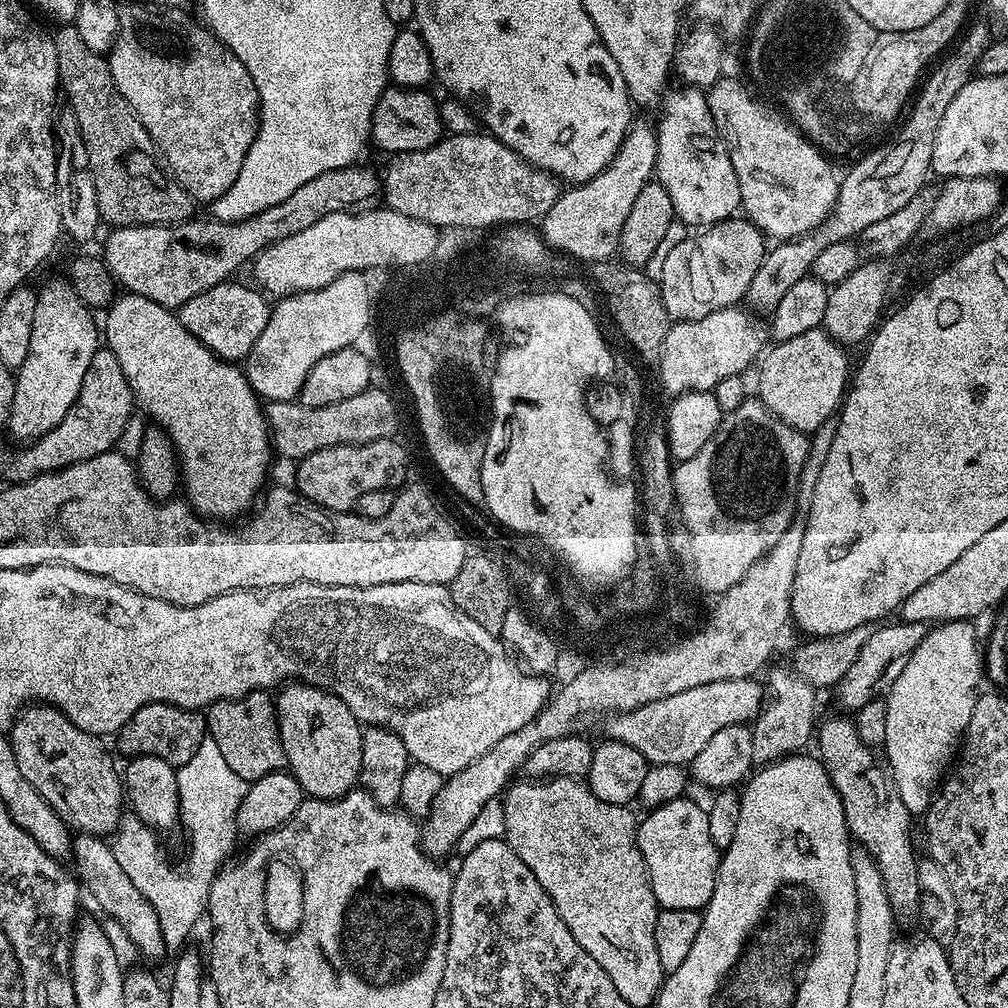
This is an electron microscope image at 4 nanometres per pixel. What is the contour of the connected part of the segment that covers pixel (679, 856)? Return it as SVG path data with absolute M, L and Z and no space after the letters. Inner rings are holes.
M677 798L666 802L662 806L651 809L648 817L639 821L636 837L638 846L642 850L642 858L646 862L648 877L654 890L654 898L660 908L673 908L674 910L686 910L694 908L703 909L708 899L714 894L716 885L716 874L720 870L721 853L716 848L714 841L710 838L710 822L708 813L703 807L701 809L689 798Z

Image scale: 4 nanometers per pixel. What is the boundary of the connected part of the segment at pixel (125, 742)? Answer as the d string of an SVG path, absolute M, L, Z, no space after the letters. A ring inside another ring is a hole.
M147 704L138 710L115 733L114 741L128 758L136 756L157 756L173 766L190 762L194 750L206 739L206 720L199 711L179 708L173 704Z

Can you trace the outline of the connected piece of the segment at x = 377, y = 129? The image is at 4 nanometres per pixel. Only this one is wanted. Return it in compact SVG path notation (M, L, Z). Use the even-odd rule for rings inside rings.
M388 86L377 98L372 111L370 140L382 151L403 154L433 148L445 132L444 123L440 121L440 106L437 97L432 97L428 90Z

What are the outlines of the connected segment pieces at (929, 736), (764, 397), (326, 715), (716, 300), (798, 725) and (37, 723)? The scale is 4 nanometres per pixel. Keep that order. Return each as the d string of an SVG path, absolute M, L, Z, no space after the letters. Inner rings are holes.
M949 620L925 631L922 642L914 654L910 654L902 674L898 674L898 678L887 689L886 742L882 752L888 755L886 764L896 784L898 798L902 798L906 810L913 814L927 813L928 807L932 805L938 792L938 781L945 775L961 747L964 731L970 722L970 713L974 710L974 702L982 688L980 676L982 680L986 672L985 661L982 659L982 644L976 641L976 632L972 626L966 620Z
M823 327L773 343L758 364L758 399L795 432L816 432L837 415L849 387L850 368L848 372L848 356L844 352L847 352L845 345L839 344Z
M288 682L275 693L274 703L287 771L304 787L305 793L314 800L337 800L353 791L360 779L364 734L346 702L325 688Z
M747 218L724 220L721 224L714 224L695 234L688 234L670 250L666 262L663 263L662 278L658 281L662 302L665 303L669 317L676 322L697 320L706 318L706 314L714 314L723 308L739 305L748 295L748 287L750 282L754 282L754 274L758 274L758 266L762 266L765 251L764 233Z
M791 667L776 668L766 679L766 688L771 699L765 703L761 713L751 725L754 738L754 761L757 765L767 766L786 756L795 756L814 736L814 727L818 722L816 716L817 689L807 680L803 680Z
M36 702L25 707L17 716L10 729L10 739L14 762L18 762L22 778L26 778L26 782L38 790L40 797L60 815L69 829L77 828L77 833L101 838L115 833L126 808L125 782L118 768L116 772L116 764L104 749L105 741L101 737L91 736L86 730L74 726L74 722L70 722L70 718L56 708Z

